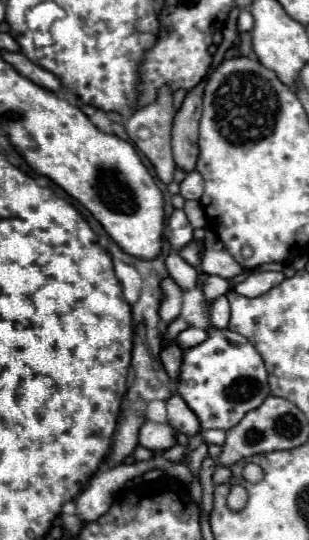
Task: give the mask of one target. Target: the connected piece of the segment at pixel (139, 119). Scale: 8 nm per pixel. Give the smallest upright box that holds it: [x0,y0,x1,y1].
[127,88,175,186]

